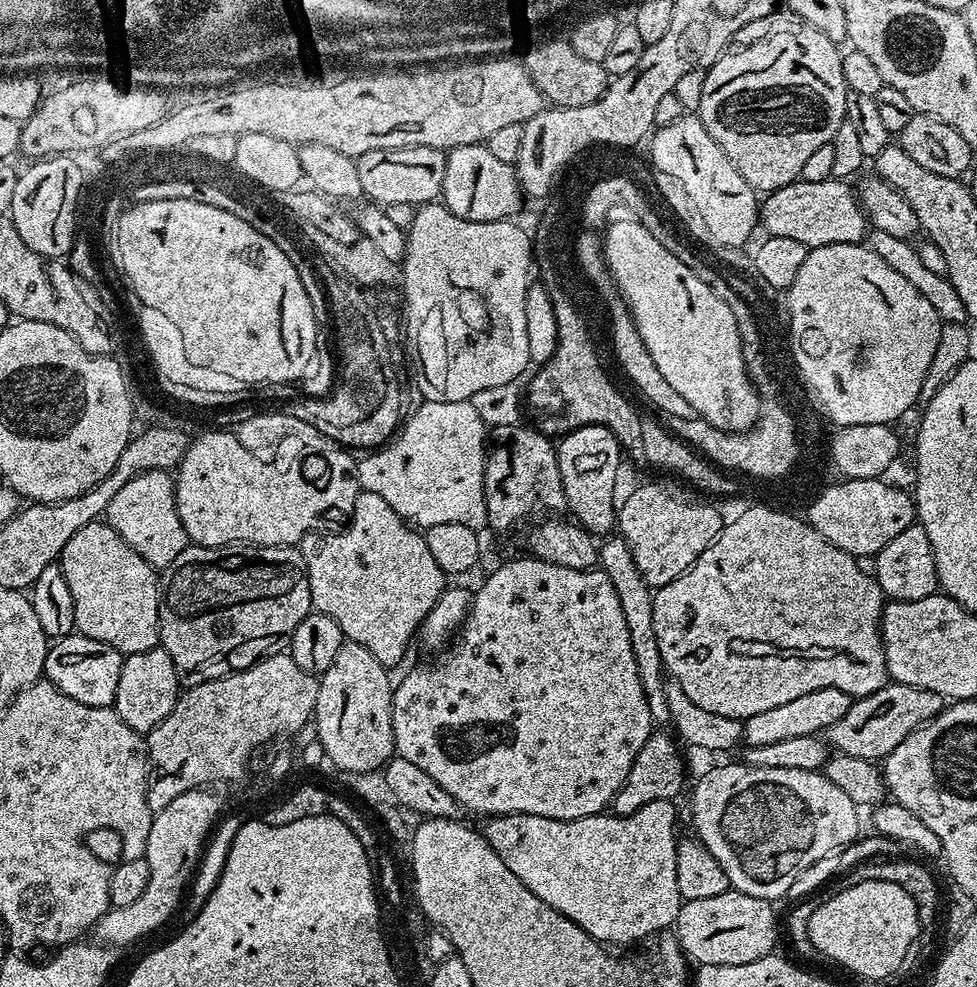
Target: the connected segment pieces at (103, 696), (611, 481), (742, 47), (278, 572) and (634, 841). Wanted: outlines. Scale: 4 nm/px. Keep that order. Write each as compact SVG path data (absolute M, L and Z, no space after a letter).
M79 634L59 637L49 647L44 663L44 676L51 684L58 686L66 698L82 702L82 706L111 708L116 703L118 694L118 677L122 674L124 653L106 646L106 642L94 642Z
M597 424L567 432L565 436L559 437L556 444L558 470L562 474L567 511L572 511L575 523L596 538L607 537L617 527L616 475L620 472L620 456L622 457L622 449L618 438L606 426Z
M777 10L766 14L766 18L758 18L747 24L742 30L738 30L727 49L721 52L718 59L705 71L702 102L698 109L699 118L706 126L710 138L714 138L714 142L718 142L718 146L722 146L726 158L730 158L730 162L734 162L738 174L742 174L742 178L746 178L746 182L758 194L771 194L774 190L799 180L802 165L810 158L810 154L814 154L814 150L818 150L818 146L832 143L832 139L838 134L838 126L842 126L842 122L849 115L850 93L846 86L846 78L842 74L844 58L841 49L836 48L839 48L837 41L826 38L826 34L822 34L822 30L814 30L814 26L810 26L805 20L798 18L790 11Z
M189 546L170 562L165 576L168 577L163 577L160 593L159 647L170 654L184 688L241 672L259 660L285 651L292 643L294 630L298 630L298 622L313 611L308 567L304 565L303 551L296 546Z
M659 800L646 802L646 806L629 816L601 814L577 820L538 818L534 814L493 816L485 823L488 825L482 828L482 834L494 854L506 862L510 874L530 894L542 898L546 906L582 926L590 938L605 946L636 944L671 929L678 918L682 901L676 877L676 806L673 801Z

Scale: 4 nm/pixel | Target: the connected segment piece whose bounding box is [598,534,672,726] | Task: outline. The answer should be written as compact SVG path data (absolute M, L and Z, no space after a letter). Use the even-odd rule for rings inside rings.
M619 534L605 539L601 544L604 545L600 548L598 564L610 578L610 582L614 582L614 590L618 593L618 602L622 602L626 630L630 630L630 650L634 650L634 666L638 666L638 678L642 682L642 690L646 694L646 702L650 706L652 723L656 726L671 725L670 702L666 702L666 669L662 654L658 650L656 631L654 630L653 589L649 588L648 583L638 574L638 566L634 566L634 554L630 554L630 546L626 546L626 542Z

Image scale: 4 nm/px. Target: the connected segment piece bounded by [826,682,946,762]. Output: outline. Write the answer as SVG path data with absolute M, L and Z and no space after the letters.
M888 682L874 694L853 699L850 710L828 728L826 739L837 753L880 762L894 750L894 746L898 746L898 742L923 724L929 724L945 707L944 696L934 694L934 690Z

